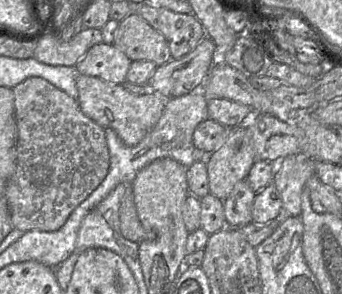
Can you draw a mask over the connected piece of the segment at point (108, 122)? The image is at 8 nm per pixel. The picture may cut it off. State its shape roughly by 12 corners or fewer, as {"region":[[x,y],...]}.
{"region":[[78,74],[81,111],[127,146],[160,119],[166,99]]}

